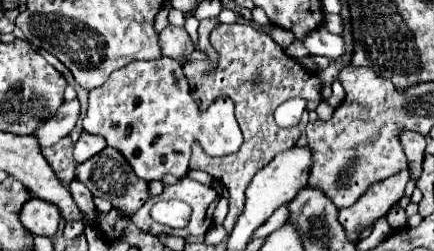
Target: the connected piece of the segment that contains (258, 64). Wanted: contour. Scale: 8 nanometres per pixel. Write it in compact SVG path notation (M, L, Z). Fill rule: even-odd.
M220 24L210 32L210 44L218 52L218 64L212 68L210 62L192 62L184 64L182 72L190 82L190 94L200 104L200 108L208 108L216 96L226 94L232 98L236 106L236 120L244 134L244 144L236 154L228 154L222 158L212 158L200 152L200 146L194 144L190 170L202 170L220 180L228 192L228 216L224 220L226 232L232 230L236 216L240 216L240 208L244 206L244 188L250 184L254 174L262 170L278 152L290 150L300 140L300 130L286 130L274 122L274 110L286 102L288 98L300 96L306 100L306 110L314 110L322 102L322 81L318 74L310 72L294 58L286 56L282 48L268 36L256 32L252 26L244 24Z

